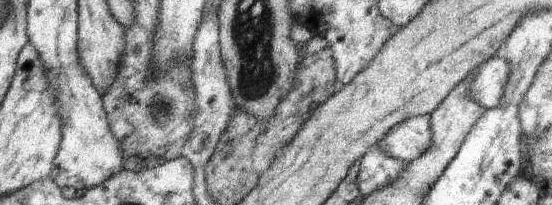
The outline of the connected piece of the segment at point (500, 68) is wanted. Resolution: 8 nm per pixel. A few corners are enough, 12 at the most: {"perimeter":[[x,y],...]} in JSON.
{"perimeter":[[503,57],[482,62],[469,94],[485,110],[501,103],[509,76]]}

